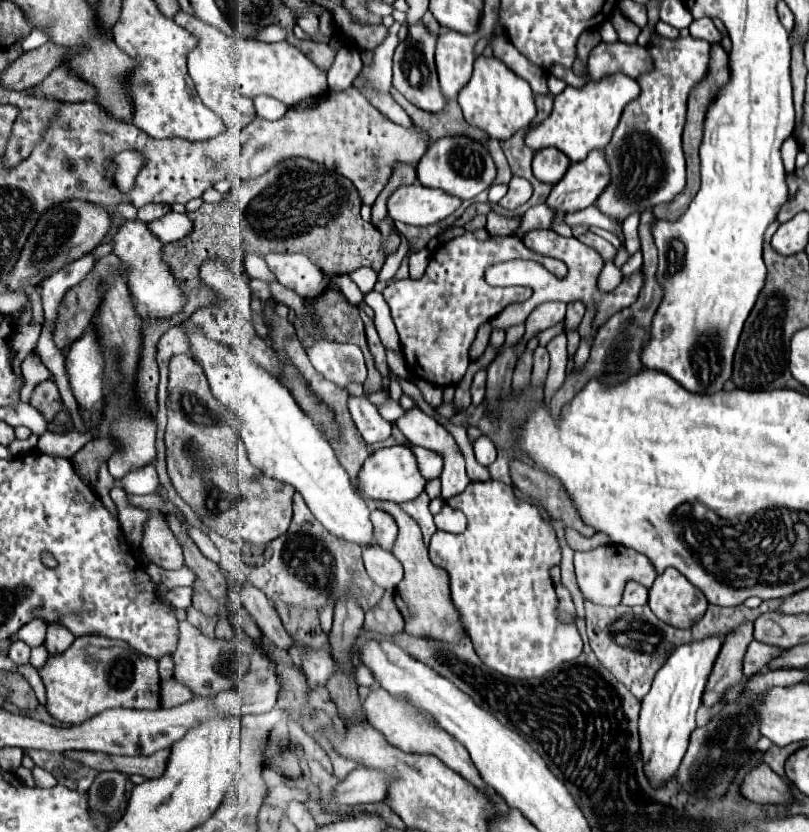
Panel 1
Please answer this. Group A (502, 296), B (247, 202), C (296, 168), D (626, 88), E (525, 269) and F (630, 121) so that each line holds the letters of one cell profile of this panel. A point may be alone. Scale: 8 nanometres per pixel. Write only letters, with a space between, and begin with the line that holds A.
A
B C
D
E
F

